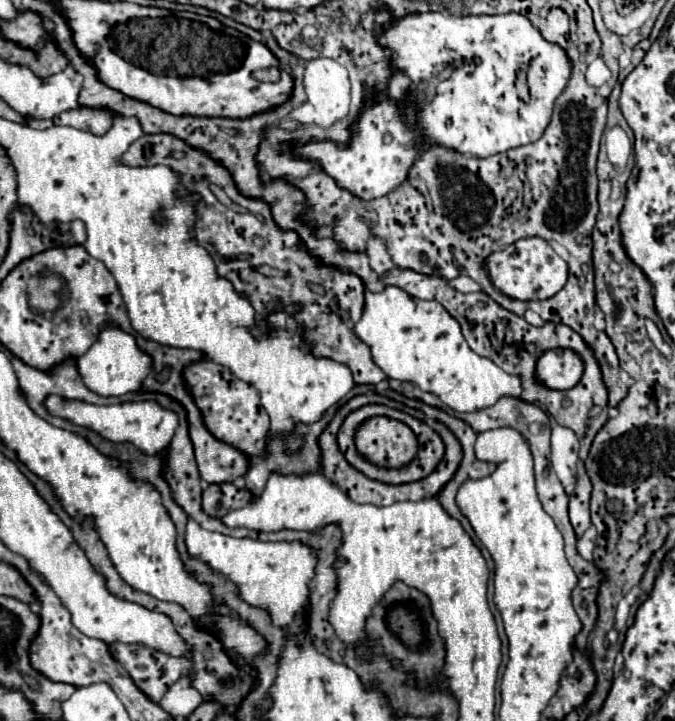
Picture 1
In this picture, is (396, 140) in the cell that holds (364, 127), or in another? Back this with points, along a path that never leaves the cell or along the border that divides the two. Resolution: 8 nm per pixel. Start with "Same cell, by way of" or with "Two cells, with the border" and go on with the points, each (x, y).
Same cell, by way of (382, 152), (394, 143)

